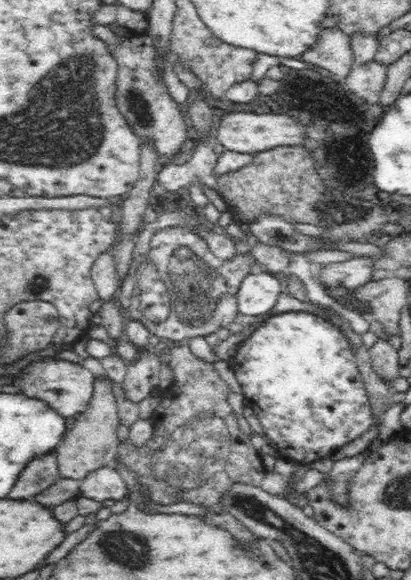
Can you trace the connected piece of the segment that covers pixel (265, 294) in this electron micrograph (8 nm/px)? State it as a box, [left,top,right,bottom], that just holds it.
[237,273,282,315]

